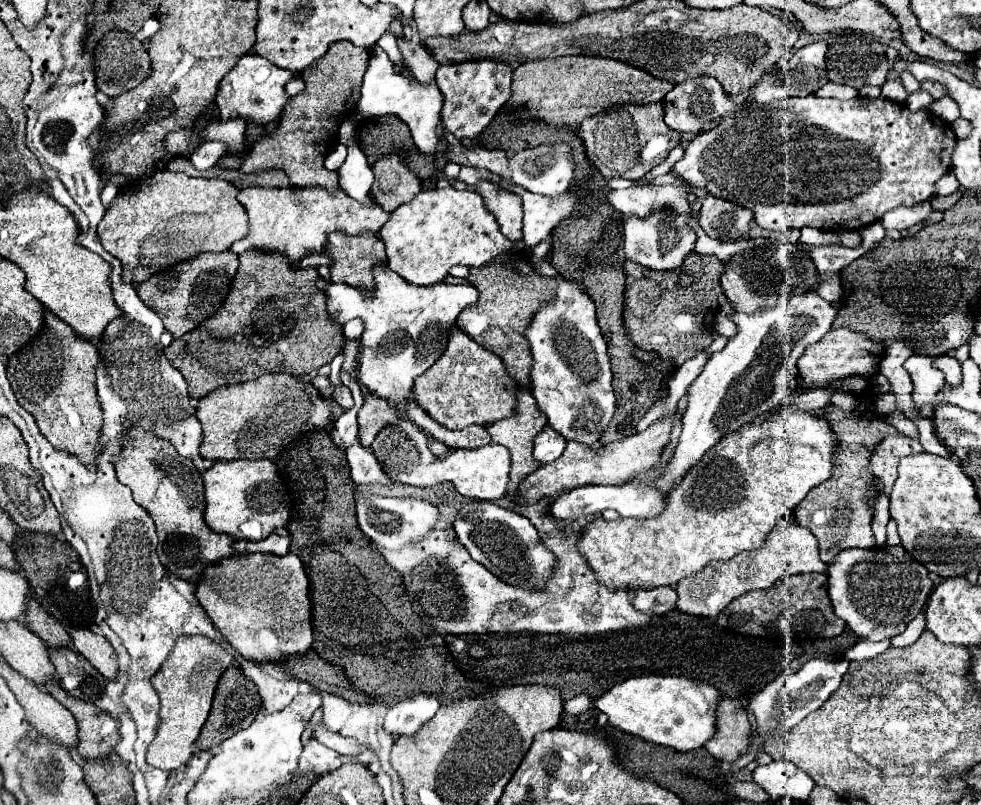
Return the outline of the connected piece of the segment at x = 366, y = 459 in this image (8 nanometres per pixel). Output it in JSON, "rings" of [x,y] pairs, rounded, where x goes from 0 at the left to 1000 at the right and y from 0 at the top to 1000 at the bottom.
{"rings":[[[362,549],[358,557],[354,557],[354,574],[358,581],[358,594],[362,601],[390,601],[399,604],[399,596],[394,589],[390,589],[386,574],[382,571],[380,561],[376,557],[370,557],[366,549]]]}

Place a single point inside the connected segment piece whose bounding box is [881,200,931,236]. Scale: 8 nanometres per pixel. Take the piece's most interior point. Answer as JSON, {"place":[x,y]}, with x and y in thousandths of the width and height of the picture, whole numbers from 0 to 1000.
{"place":[918,271]}

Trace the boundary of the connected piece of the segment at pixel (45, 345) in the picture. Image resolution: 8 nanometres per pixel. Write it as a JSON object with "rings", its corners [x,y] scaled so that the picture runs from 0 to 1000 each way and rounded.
{"rings":[[[44,383],[44,410],[28,430],[9,442],[7,472],[17,499],[34,514],[42,539],[60,559],[68,559],[95,579],[101,566],[101,534],[105,527],[103,504],[97,487],[97,452],[101,450],[99,430],[81,420],[72,405]]]}

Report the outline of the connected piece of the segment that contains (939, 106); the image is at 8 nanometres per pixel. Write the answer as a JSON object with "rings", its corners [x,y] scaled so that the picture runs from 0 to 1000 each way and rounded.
{"rings":[[[969,122],[953,124],[953,127],[949,129],[949,139],[955,142],[955,144],[957,144],[961,152],[965,152],[965,154],[969,154],[969,152],[973,152],[973,149],[978,147],[978,132],[976,132],[973,124],[969,124]]]}

